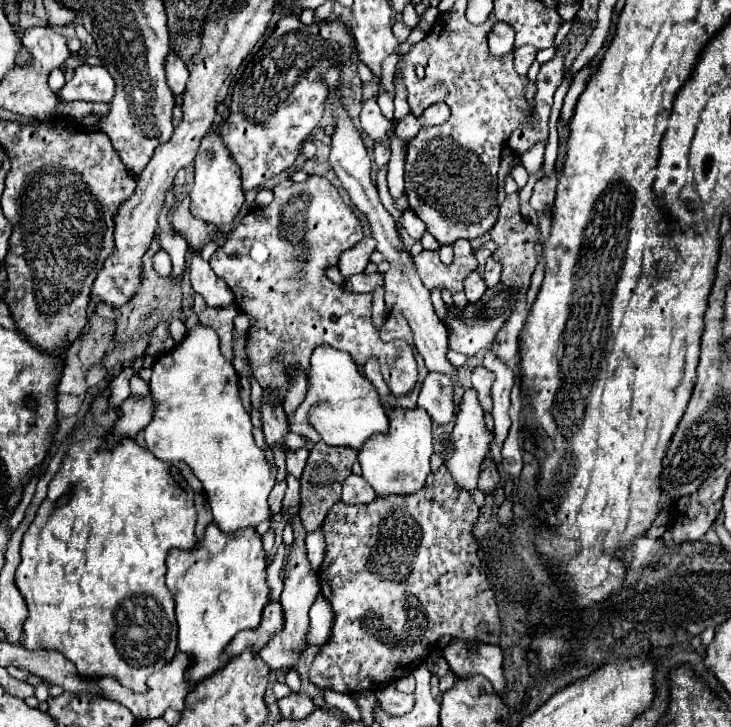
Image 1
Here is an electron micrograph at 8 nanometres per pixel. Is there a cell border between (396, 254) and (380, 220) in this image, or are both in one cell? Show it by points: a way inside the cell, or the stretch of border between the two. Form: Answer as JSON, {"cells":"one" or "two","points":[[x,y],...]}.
{"cells":"one","points":[[394,254],[386,245],[378,228]]}

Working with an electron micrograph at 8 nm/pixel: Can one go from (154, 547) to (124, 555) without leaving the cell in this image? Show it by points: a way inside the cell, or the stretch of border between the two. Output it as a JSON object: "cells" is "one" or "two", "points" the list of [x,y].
{"cells":"one","points":[[152,557]]}

